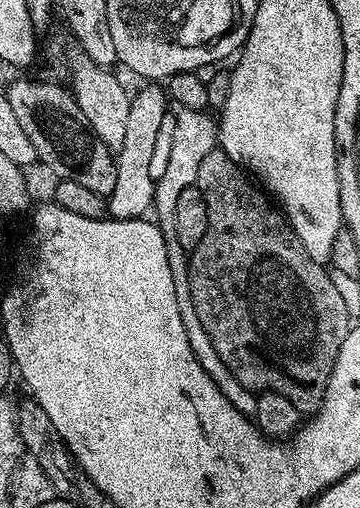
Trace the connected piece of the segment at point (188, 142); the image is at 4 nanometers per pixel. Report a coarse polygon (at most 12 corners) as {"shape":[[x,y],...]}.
{"shape":[[178,108],[171,155],[155,185],[155,221],[169,271],[185,275],[174,208],[218,142],[208,112]]}

